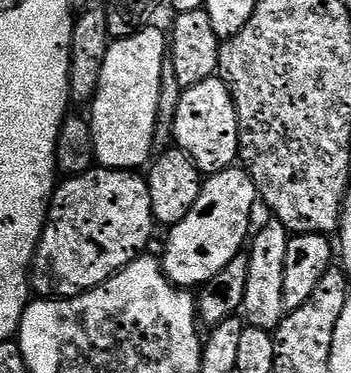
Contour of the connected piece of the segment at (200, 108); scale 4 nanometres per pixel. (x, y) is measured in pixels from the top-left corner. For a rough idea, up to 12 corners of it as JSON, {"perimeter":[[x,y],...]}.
{"perimeter":[[222,77],[180,92],[173,141],[203,175],[240,160]]}

